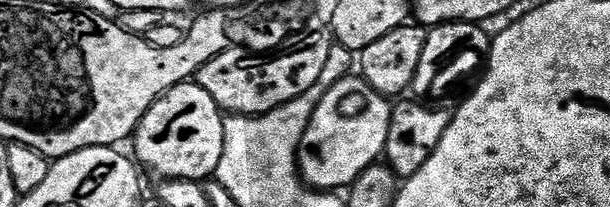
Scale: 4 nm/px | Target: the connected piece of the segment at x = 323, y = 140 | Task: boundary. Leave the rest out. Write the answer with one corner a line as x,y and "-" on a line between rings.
352,74
339,80
317,102
313,118
299,143
299,175
316,190
347,190
364,170
386,153
391,121
392,101
369,86
362,75

